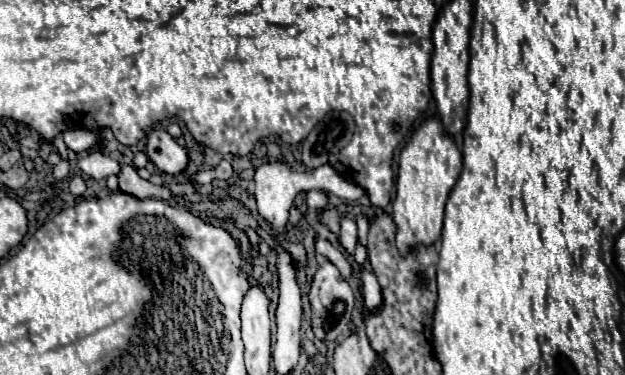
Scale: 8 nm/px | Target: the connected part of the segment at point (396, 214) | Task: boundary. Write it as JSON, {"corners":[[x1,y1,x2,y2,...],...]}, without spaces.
{"corners":[[425,119,409,137,399,155,397,195,393,201,393,219,397,223,397,249,407,255,411,245,431,245,439,241,443,227,443,211,449,191,461,173,461,151,455,139,445,133,439,119]]}

